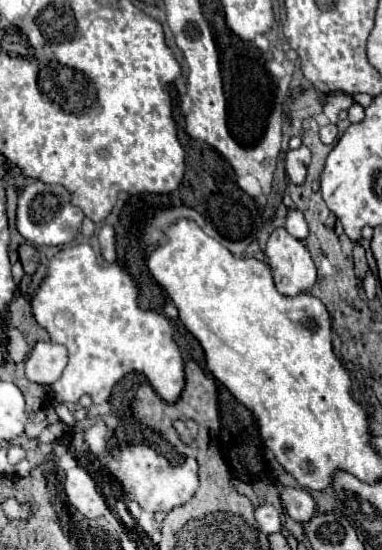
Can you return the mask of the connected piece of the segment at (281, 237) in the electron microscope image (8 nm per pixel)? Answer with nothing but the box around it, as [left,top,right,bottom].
[265,227,317,295]

